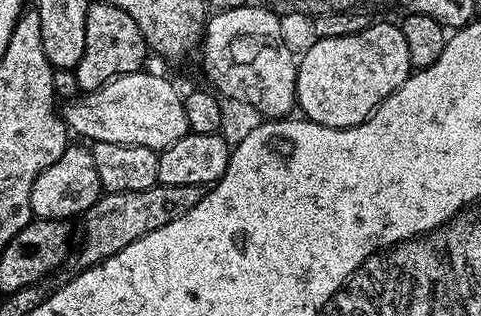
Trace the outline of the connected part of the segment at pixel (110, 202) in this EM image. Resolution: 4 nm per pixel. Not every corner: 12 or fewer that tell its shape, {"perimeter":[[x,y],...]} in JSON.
{"perimeter":[[204,188],[100,194],[83,212],[76,268],[185,217]]}

